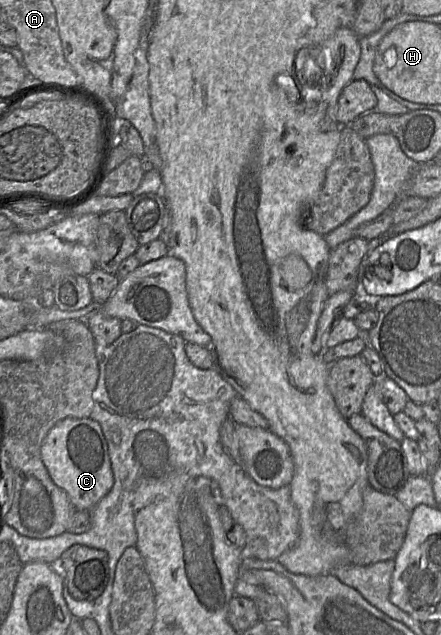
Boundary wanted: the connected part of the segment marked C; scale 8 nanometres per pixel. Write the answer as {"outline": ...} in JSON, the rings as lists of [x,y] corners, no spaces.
{"outline":[[[90,418],[58,421],[45,436],[40,455],[52,481],[66,492],[76,510],[91,510],[113,486],[107,441],[99,423]]]}

